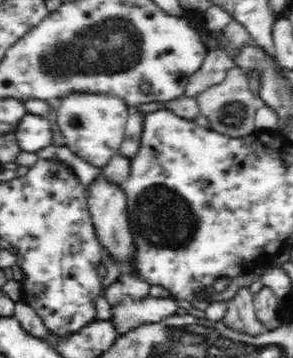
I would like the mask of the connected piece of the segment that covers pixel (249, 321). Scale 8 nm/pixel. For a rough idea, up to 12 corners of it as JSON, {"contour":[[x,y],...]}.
{"contour":[[240,288],[225,303],[222,322],[250,335],[266,331],[256,317],[253,293]]}

